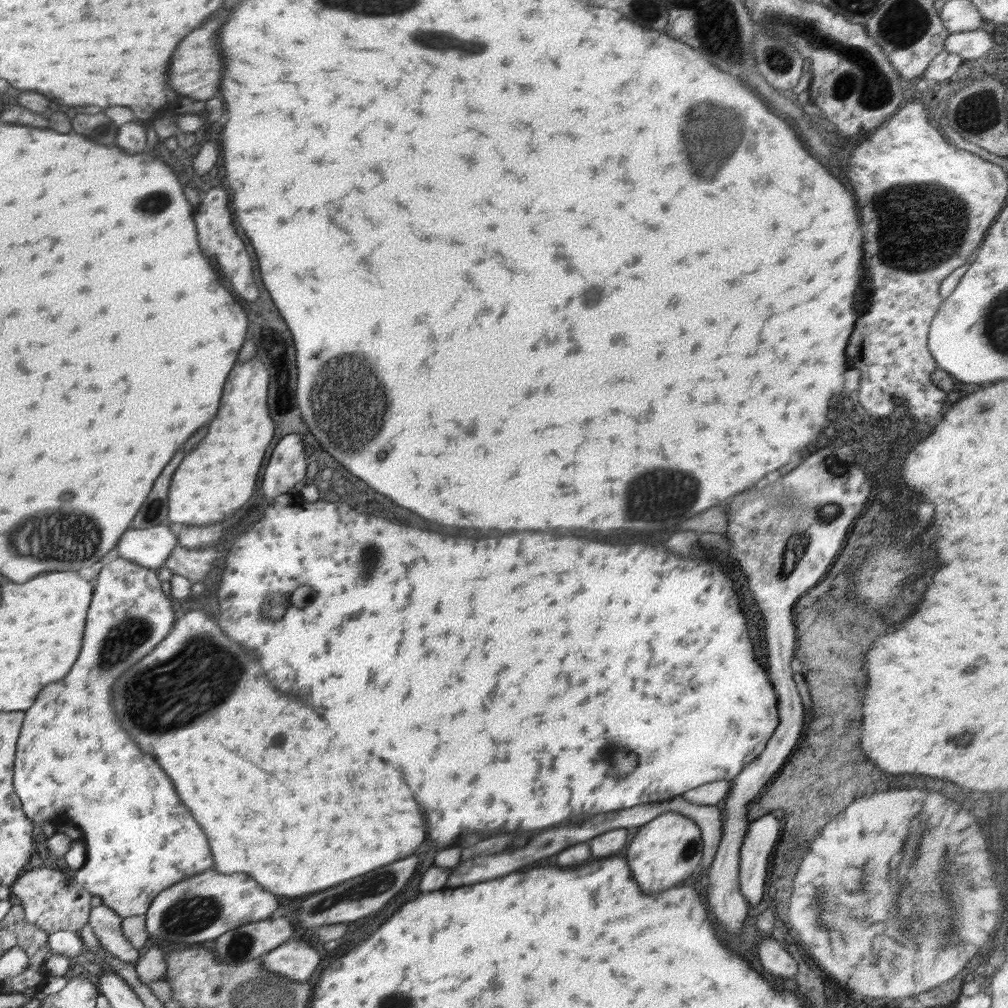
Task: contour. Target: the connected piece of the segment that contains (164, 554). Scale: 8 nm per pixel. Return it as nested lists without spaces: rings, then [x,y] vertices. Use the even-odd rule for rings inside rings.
[[[155,526],[147,529],[128,529],[115,548],[124,558],[146,568],[159,569],[167,563],[173,548],[178,545],[174,526]]]

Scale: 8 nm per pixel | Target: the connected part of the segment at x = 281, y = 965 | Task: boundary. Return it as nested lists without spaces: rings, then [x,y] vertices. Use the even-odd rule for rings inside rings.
[[[286,942],[261,958],[264,970],[280,974],[282,978],[294,982],[306,982],[316,970],[316,964],[322,956],[316,948],[308,946],[306,942]]]

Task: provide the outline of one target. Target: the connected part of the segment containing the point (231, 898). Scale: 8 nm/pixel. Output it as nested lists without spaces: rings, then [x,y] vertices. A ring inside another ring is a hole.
[[[210,869],[199,872],[192,878],[179,880],[166,891],[156,895],[145,914],[146,931],[152,940],[198,946],[204,940],[214,940],[232,928],[244,926],[248,922],[266,920],[276,908],[278,908],[278,894],[268,892],[252,878],[248,876],[244,878],[244,874],[240,873],[226,875]],[[194,880],[198,880],[196,888]]]

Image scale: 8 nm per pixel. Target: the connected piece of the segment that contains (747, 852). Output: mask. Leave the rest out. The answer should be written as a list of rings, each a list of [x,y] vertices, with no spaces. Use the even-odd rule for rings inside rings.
[[[768,813],[751,821],[742,839],[739,887],[751,908],[757,908],[764,896],[766,872],[780,838],[780,822]]]

